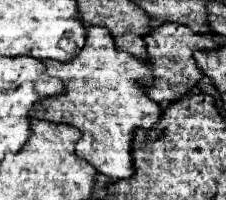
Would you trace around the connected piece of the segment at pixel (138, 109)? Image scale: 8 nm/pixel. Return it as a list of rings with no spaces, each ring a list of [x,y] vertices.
[[[90,26],[86,36],[86,46],[70,62],[44,60],[48,74],[60,78],[66,86],[66,92],[54,98],[46,98],[42,104],[34,106],[38,110],[36,118],[48,122],[62,122],[82,130],[82,140],[76,144],[76,154],[92,164],[100,174],[122,180],[134,174],[132,162],[132,140],[138,128],[152,130],[160,116],[162,108],[150,100],[144,92],[146,84],[152,84],[152,74],[146,62],[134,58],[128,52],[120,52],[114,46],[112,34],[108,28]]]

